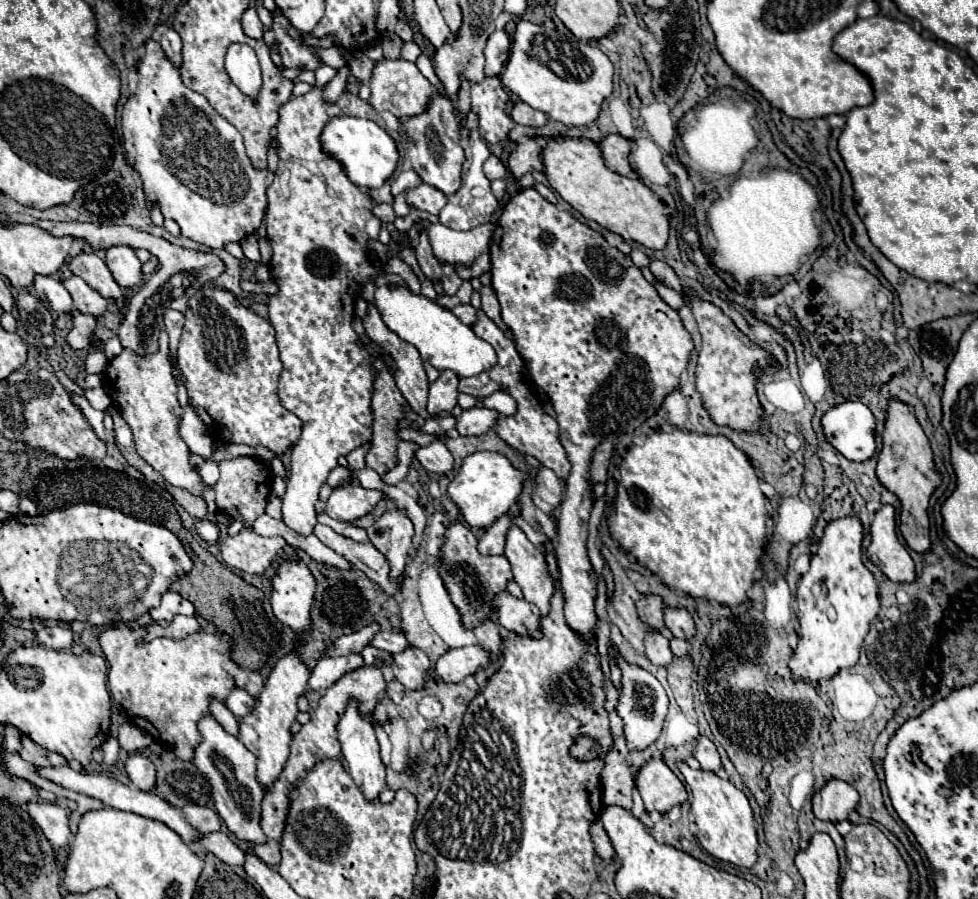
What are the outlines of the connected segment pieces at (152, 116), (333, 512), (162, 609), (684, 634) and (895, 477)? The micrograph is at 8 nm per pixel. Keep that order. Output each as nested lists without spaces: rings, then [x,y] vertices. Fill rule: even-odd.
[[[155,40],[145,44],[145,56],[139,64],[137,92],[127,100],[121,124],[125,158],[143,180],[147,204],[153,206],[153,202],[157,202],[163,216],[173,218],[181,226],[183,236],[209,248],[223,248],[227,242],[239,242],[241,238],[257,232],[267,208],[265,190],[273,182],[273,174],[269,170],[255,170],[251,166],[239,130],[223,120],[213,106],[209,106],[205,96],[193,92],[181,82],[179,70],[173,68]]]
[[[363,486],[335,488],[327,500],[327,514],[335,520],[349,522],[369,514],[381,498],[383,498],[383,492],[365,490]]]
[[[169,590],[169,592],[163,594],[161,606],[149,610],[149,614],[151,614],[151,618],[153,618],[155,622],[161,622],[161,620],[169,620],[169,622],[171,622],[177,614],[189,614],[189,616],[195,614],[195,608],[193,608],[193,604],[191,604],[189,600],[185,600],[185,598],[179,596],[177,592]]]
[[[665,608],[665,626],[673,632],[675,638],[691,642],[697,634],[693,616],[685,608]]]
[[[899,400],[889,402],[887,410],[887,424],[883,432],[883,450],[879,454],[877,462],[877,478],[879,482],[899,496],[903,510],[901,510],[901,534],[909,548],[913,548],[919,554],[925,554],[931,550],[931,536],[929,536],[929,498],[933,492],[941,486],[941,474],[935,470],[933,462],[933,450],[929,446],[929,440],[919,426],[917,418],[911,414],[909,406],[905,406]]]

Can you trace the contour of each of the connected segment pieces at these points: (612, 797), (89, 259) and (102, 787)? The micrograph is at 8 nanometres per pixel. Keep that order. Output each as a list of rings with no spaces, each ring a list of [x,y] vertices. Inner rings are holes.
[[[617,712],[609,716],[613,748],[605,754],[605,764],[601,772],[601,798],[603,806],[621,806],[625,810],[633,808],[631,790],[633,790],[633,776],[625,766],[625,756],[629,754],[625,740],[623,740],[623,722]]]
[[[81,252],[71,258],[69,268],[75,276],[83,278],[93,290],[97,290],[103,298],[113,300],[119,310],[125,308],[125,292],[113,280],[105,260],[101,260],[95,252]]]
[[[61,766],[61,768],[35,768],[35,772],[37,772],[41,778],[45,778],[45,780],[49,780],[49,782],[61,786],[61,788],[75,790],[75,792],[79,792],[79,794],[97,798],[97,800],[101,800],[103,804],[107,804],[107,806],[111,806],[111,808],[125,810],[125,812],[135,812],[135,814],[141,814],[141,816],[145,816],[145,818],[159,820],[159,822],[167,824],[171,830],[175,830],[175,832],[183,838],[185,844],[195,844],[195,842],[201,838],[201,832],[199,832],[197,828],[193,828],[193,826],[185,820],[181,808],[169,804],[167,800],[161,800],[161,798],[159,798],[157,794],[153,794],[153,792],[143,792],[143,790],[139,790],[139,788],[135,788],[135,786],[127,786],[127,784],[123,784],[123,782],[119,782],[119,780],[113,780],[113,778],[105,776],[105,774],[75,772],[75,770],[71,770],[69,766]]]

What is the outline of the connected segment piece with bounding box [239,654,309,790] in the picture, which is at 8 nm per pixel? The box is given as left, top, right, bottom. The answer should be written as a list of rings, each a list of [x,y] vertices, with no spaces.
[[[295,654],[281,658],[277,662],[277,666],[273,668],[269,680],[265,682],[265,690],[257,698],[257,708],[239,720],[239,740],[257,758],[255,776],[257,776],[257,782],[265,790],[269,790],[273,786],[273,782],[279,778],[279,774],[283,772],[283,766],[289,758],[289,740],[293,738],[291,724],[295,722],[295,716],[299,712],[297,698],[307,692],[307,688],[309,688],[307,680],[309,680],[309,670]]]

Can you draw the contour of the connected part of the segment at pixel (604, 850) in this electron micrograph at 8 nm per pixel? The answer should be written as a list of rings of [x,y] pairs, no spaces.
[[[595,820],[595,822],[593,822],[593,826],[591,826],[591,836],[593,836],[593,842],[595,842],[595,852],[597,852],[597,856],[603,858],[603,860],[611,860],[611,858],[615,856],[615,852],[613,852],[613,844],[611,844],[611,840],[609,840],[609,836],[607,836],[601,820]]]

